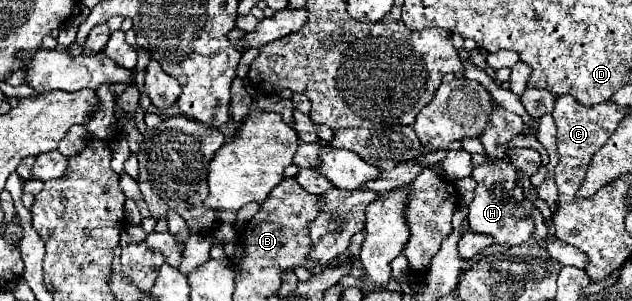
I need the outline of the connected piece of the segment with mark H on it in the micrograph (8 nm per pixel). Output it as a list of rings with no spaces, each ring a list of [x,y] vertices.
[[[488,158],[484,164],[472,170],[472,178],[478,182],[474,200],[470,204],[470,214],[468,214],[468,224],[472,232],[488,234],[494,238],[494,244],[524,244],[532,238],[534,232],[534,222],[532,218],[514,218],[514,212],[518,210],[518,202],[512,198],[512,190],[518,182],[518,168],[514,168],[508,160],[492,160]]]

